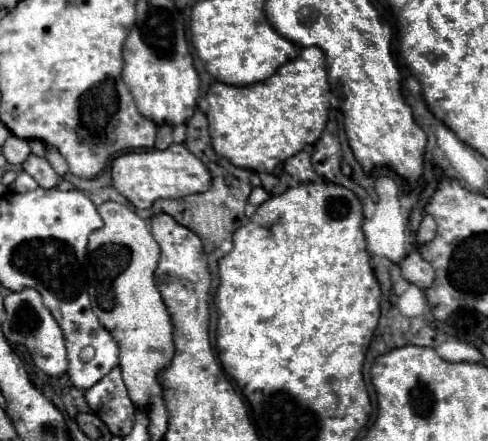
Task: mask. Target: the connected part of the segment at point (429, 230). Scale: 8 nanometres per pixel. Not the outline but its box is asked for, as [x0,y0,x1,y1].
[416,215,436,245]

